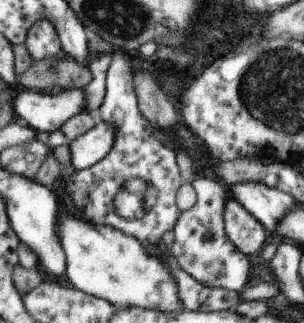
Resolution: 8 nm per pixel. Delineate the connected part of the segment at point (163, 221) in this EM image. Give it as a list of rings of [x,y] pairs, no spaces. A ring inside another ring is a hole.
[[[113,49],[111,63],[106,71],[104,83],[105,93],[101,105],[98,107],[101,123],[111,125],[115,131],[112,149],[95,165],[71,173],[65,183],[65,194],[68,203],[81,219],[97,225],[109,225],[125,232],[125,235],[135,237],[141,244],[151,249],[161,245],[161,235],[171,231],[180,217],[180,208],[176,203],[179,191],[179,171],[177,171],[177,155],[165,144],[159,143],[153,137],[152,127],[139,110],[139,100],[136,98],[136,88],[133,83],[133,68],[131,57],[118,49]],[[140,178],[158,190],[156,202],[149,212],[141,219],[125,221],[115,213],[112,201],[115,192],[125,181]]]

